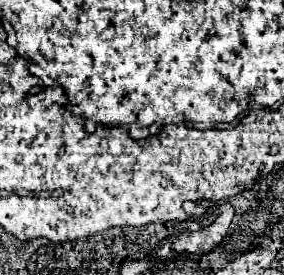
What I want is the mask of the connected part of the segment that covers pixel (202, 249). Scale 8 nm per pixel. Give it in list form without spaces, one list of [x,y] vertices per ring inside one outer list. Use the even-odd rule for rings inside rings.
[[[227,202],[221,204],[219,216],[211,226],[197,230],[197,232],[189,232],[187,238],[179,238],[181,250],[195,252],[195,254],[205,254],[205,252],[213,250],[223,240],[223,236],[227,234],[231,218],[233,218],[233,206]]]

